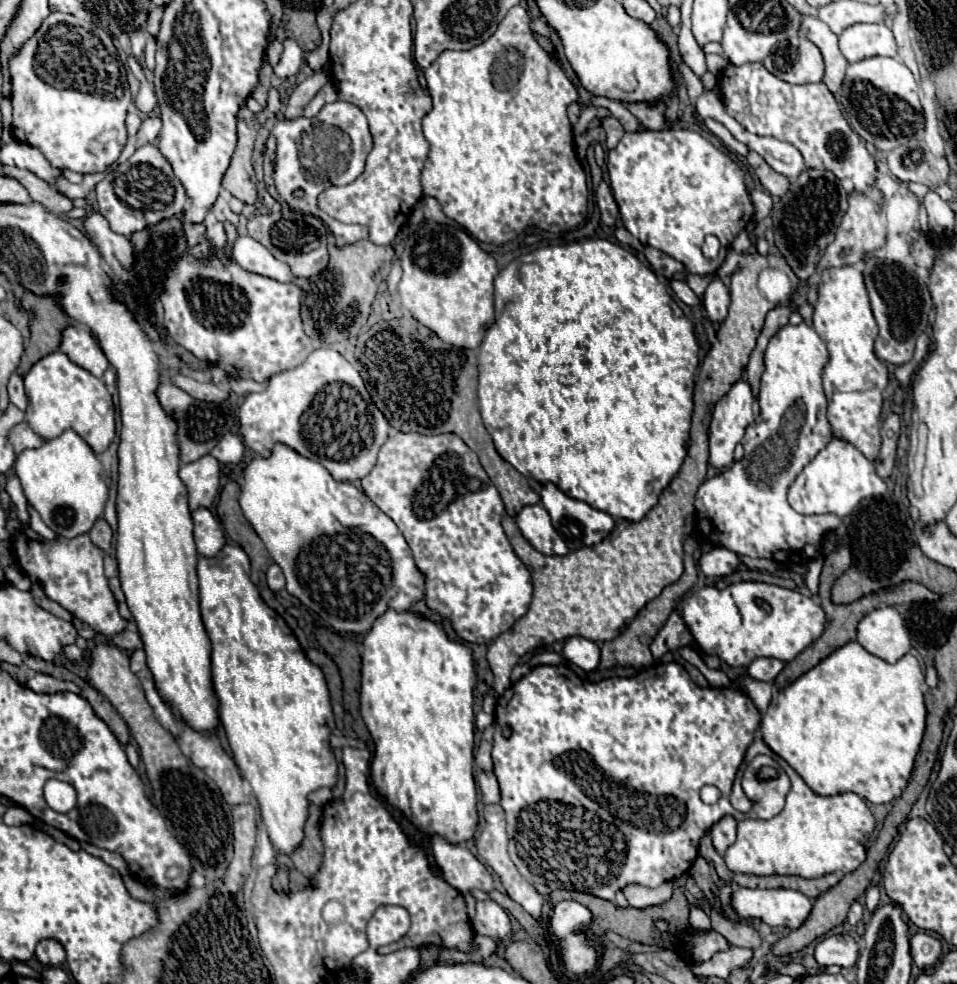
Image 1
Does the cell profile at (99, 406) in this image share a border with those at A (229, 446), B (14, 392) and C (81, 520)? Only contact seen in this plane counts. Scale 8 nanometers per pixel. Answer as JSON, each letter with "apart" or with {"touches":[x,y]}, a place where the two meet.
{"A":"apart","B":{"touches":[25,393]},"C":{"touches":[80,436]}}

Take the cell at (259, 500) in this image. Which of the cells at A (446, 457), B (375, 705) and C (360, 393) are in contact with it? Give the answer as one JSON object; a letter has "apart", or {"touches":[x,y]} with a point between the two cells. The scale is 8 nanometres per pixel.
{"A":{"touches":[403,537]},"B":{"touches":[383,613]},"C":{"touches":[304,457]}}

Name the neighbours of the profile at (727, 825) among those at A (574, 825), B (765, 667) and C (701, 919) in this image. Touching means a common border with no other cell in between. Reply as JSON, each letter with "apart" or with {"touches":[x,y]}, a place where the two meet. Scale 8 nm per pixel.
{"A":{"touches":[721,818]},"B":"apart","C":"apart"}

